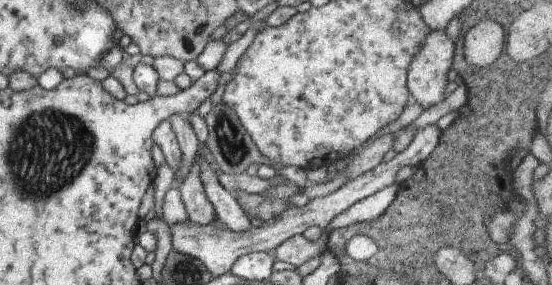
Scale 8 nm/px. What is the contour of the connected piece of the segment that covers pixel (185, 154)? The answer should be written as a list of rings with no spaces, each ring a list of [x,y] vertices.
[[[172,113],[166,120],[170,123],[177,138],[179,151],[181,152],[181,168],[174,173],[174,184],[178,184],[183,174],[189,169],[194,153],[197,152],[201,140],[192,131],[190,124],[182,113]]]

